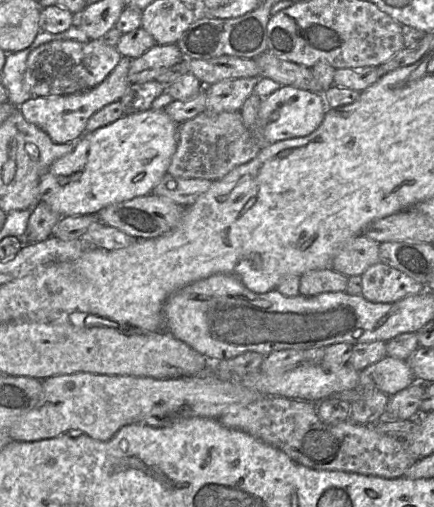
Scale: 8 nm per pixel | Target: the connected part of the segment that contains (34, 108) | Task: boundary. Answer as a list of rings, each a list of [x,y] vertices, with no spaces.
[[[122,56],[111,73],[94,88],[67,95],[33,97],[18,108],[28,122],[47,133],[54,143],[76,142],[84,135],[86,124],[94,113],[112,102],[119,101],[126,93],[130,86],[130,63],[131,58]]]

